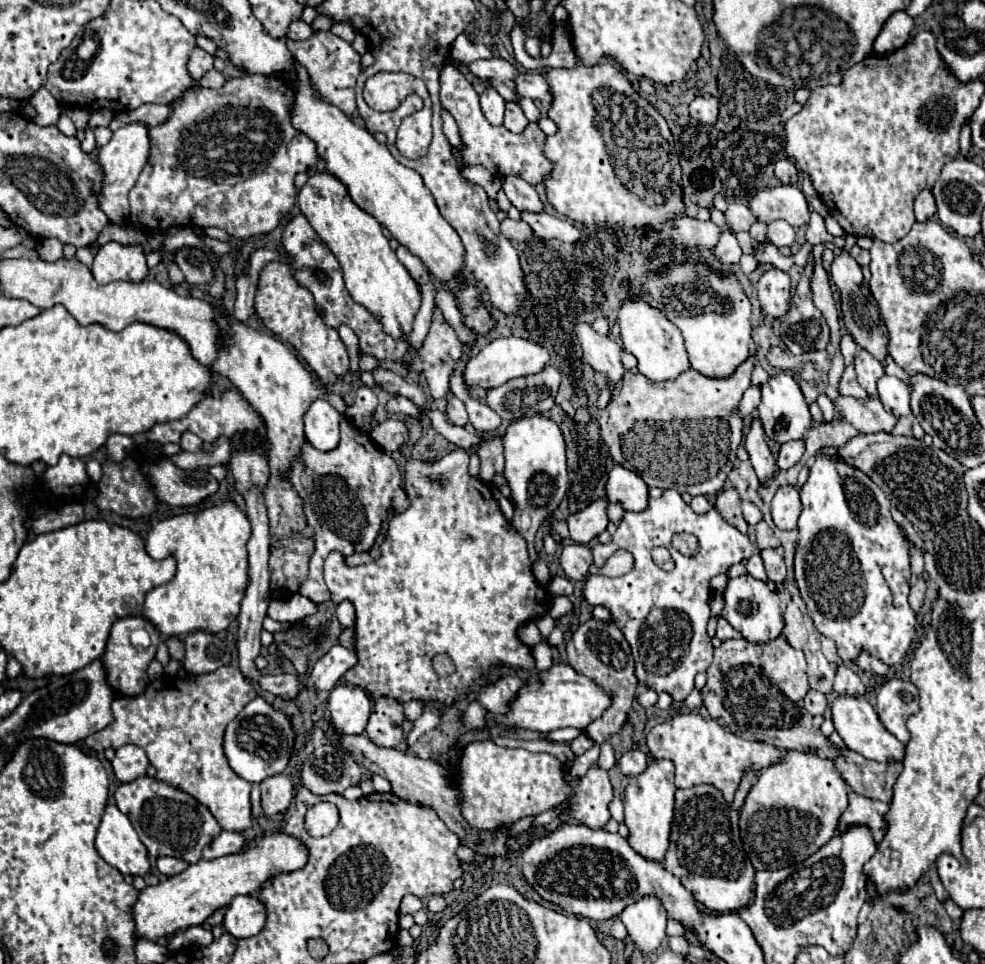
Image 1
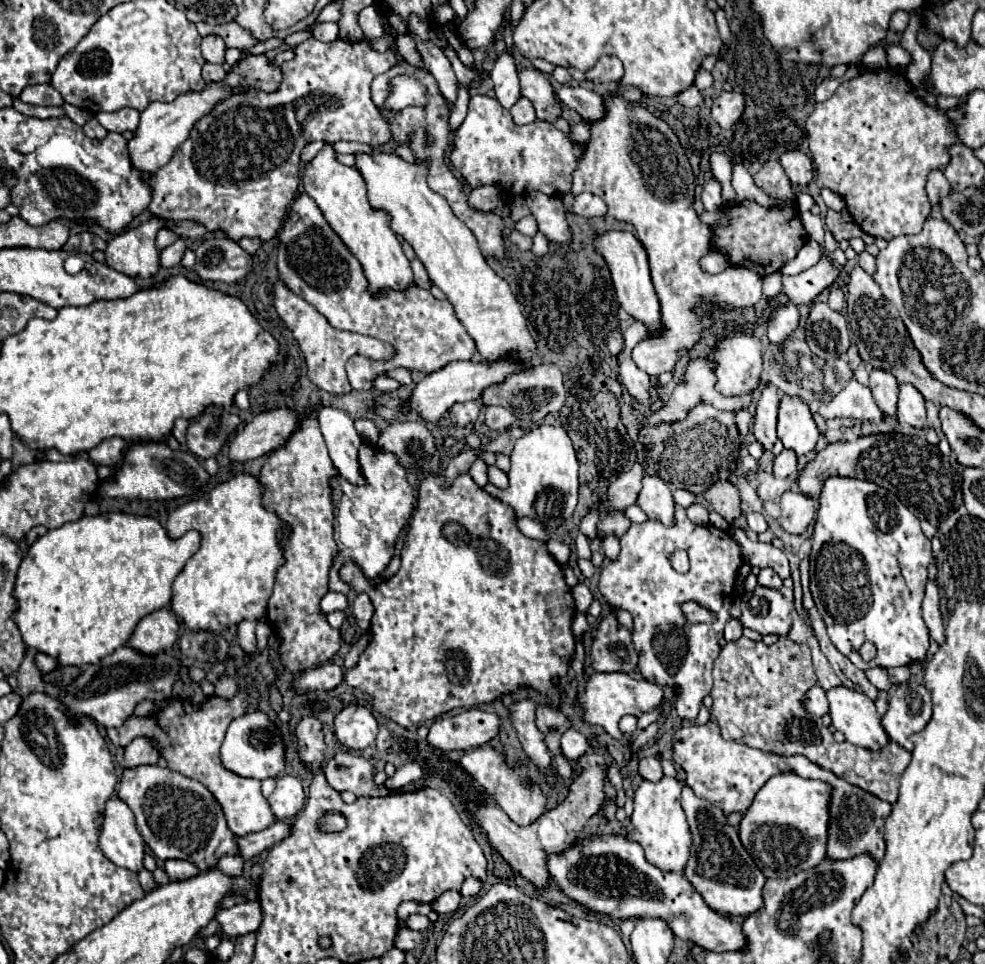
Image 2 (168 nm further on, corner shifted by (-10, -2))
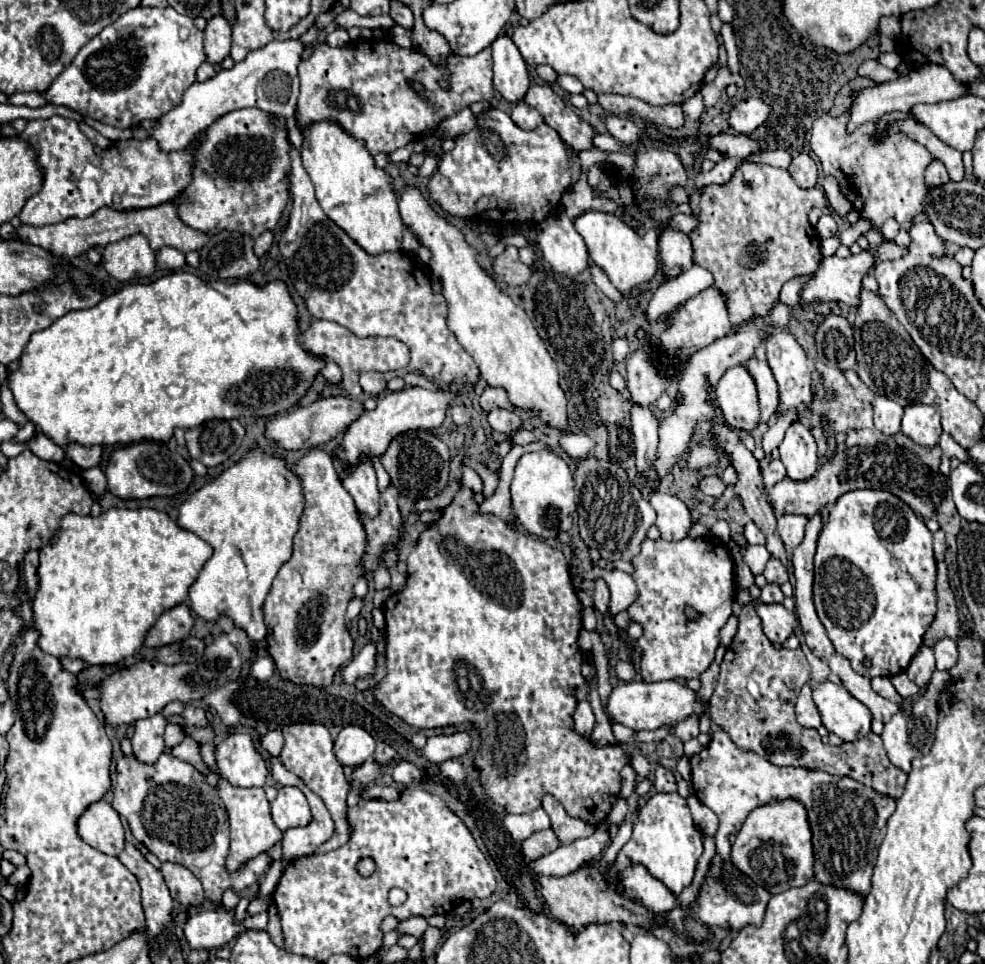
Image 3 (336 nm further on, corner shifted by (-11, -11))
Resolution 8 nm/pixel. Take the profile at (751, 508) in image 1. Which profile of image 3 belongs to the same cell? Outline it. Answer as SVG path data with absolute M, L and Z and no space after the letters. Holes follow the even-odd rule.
M752 521L746 523L746 527L744 527L744 537L746 537L746 541L748 541L750 545L764 545L764 543L766 543L762 531L760 531Z

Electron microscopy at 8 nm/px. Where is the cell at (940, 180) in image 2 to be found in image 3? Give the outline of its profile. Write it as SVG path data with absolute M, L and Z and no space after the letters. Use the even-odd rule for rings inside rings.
M934 159L926 167L926 185L940 185L940 183L946 183L948 179L950 179L948 171L940 159Z

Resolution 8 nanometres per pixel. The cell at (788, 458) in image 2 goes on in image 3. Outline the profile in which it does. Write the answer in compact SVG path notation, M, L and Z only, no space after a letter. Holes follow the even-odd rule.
M770 461L764 469L762 469L762 477L764 477L764 487L772 487L776 485L780 479L786 477L786 471L784 471L784 465L778 461Z

